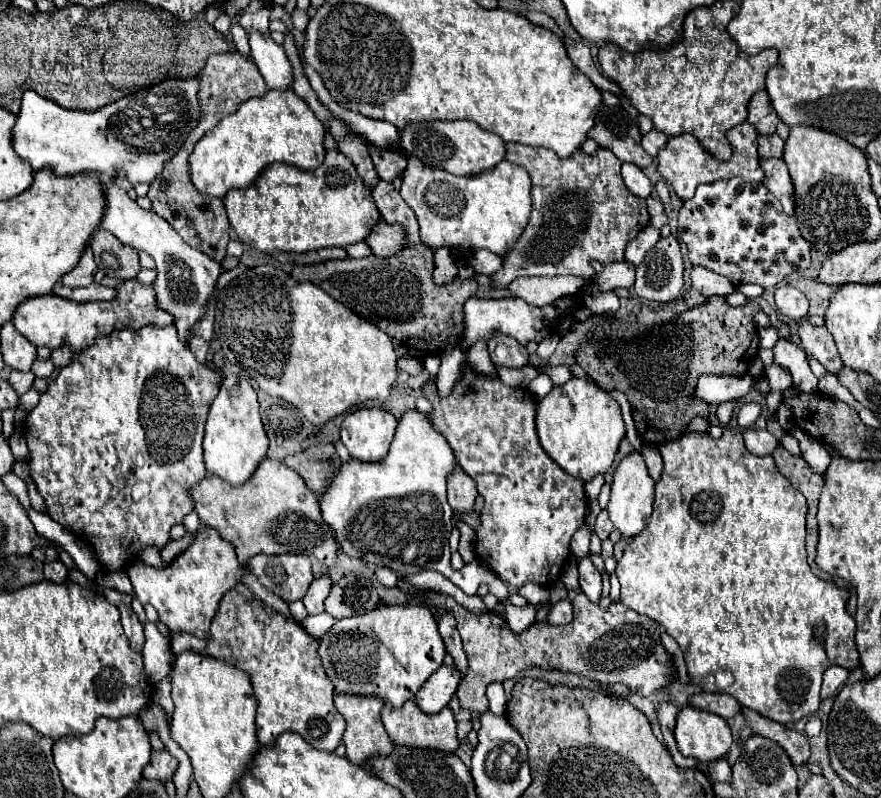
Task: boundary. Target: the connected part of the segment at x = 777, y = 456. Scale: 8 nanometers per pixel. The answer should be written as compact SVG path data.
M778 446L772 452L778 470L792 482L792 486L796 490L800 490L806 500L808 500L808 524L806 524L806 550L808 550L808 564L810 568L820 576L818 566L814 564L814 556L816 556L816 540L818 540L818 522L816 522L816 506L818 506L818 498L824 486L824 476L818 476L814 472L810 472L806 468L806 462L798 456L792 456L786 448Z

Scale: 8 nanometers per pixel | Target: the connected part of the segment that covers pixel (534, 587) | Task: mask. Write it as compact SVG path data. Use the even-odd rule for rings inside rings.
M526 582L524 586L520 586L518 592L520 592L530 604L538 604L538 602L544 602L544 600L550 598L550 594L548 594L546 588L542 588L540 584L530 584L530 582Z

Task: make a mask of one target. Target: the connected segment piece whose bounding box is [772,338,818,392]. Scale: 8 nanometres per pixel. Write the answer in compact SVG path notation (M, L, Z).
M780 338L774 344L772 352L774 352L774 362L790 370L796 388L802 388L802 392L816 392L818 390L818 378L812 374L806 354L798 344L794 344L786 338Z

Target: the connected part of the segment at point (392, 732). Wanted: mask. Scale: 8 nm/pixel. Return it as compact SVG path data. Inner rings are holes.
M406 700L400 708L392 708L392 704L384 704L382 708L382 722L386 726L388 736L394 744L402 746L422 746L422 748L438 748L444 752L456 752L458 750L458 738L456 738L456 720L452 710L446 706L438 714L426 714L418 708L414 700Z

